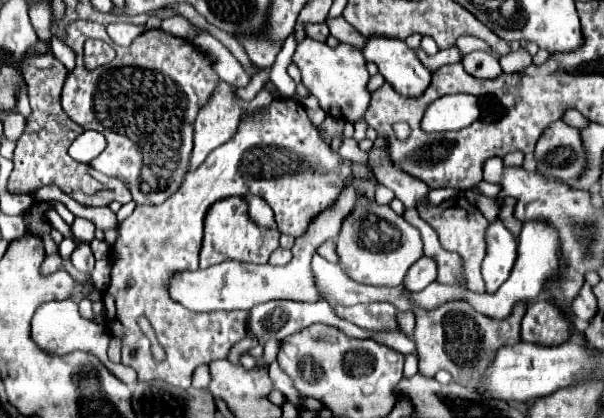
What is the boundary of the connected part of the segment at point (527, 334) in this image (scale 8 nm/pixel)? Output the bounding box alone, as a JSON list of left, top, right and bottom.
[522,300,570,346]

